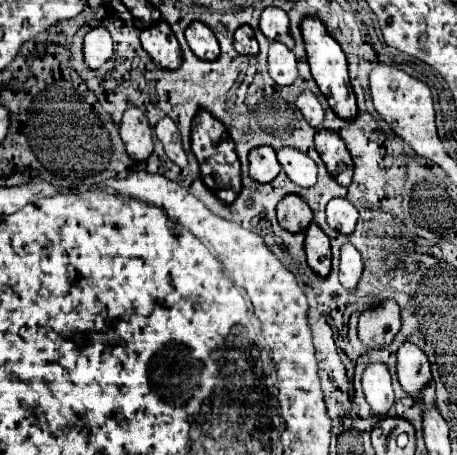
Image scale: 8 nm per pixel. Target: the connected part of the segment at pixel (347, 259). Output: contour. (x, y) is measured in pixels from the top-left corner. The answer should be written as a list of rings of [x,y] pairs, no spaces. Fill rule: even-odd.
[[[348,242],[340,250],[340,284],[346,290],[356,290],[360,276],[362,276],[364,264],[360,252]]]

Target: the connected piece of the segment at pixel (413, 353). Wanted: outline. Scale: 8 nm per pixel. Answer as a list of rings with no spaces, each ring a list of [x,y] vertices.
[[[410,342],[402,344],[402,348],[398,350],[396,374],[398,374],[402,390],[408,396],[412,396],[414,400],[418,400],[422,390],[432,382],[430,362],[428,362],[426,354]]]

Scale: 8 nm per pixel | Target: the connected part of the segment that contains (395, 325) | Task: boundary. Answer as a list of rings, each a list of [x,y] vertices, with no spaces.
[[[386,300],[368,308],[358,322],[358,338],[366,350],[388,348],[400,330],[400,308],[394,300]]]

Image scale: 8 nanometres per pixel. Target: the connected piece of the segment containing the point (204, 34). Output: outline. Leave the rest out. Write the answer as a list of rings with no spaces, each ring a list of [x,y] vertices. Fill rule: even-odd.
[[[192,22],[186,28],[186,40],[200,60],[216,60],[220,56],[220,46],[214,32],[202,22]]]

